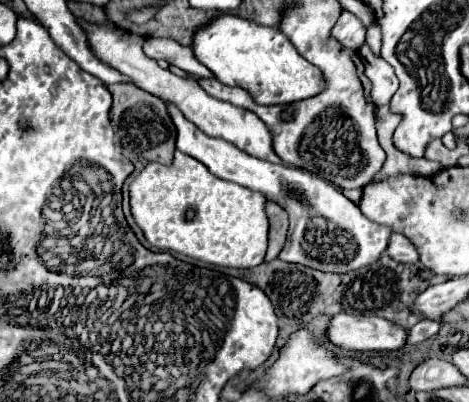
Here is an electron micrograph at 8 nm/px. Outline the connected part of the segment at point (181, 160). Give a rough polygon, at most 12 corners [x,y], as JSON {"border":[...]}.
{"border":[[177,150],[131,182],[135,222],[163,252],[253,268],[265,194]]}

